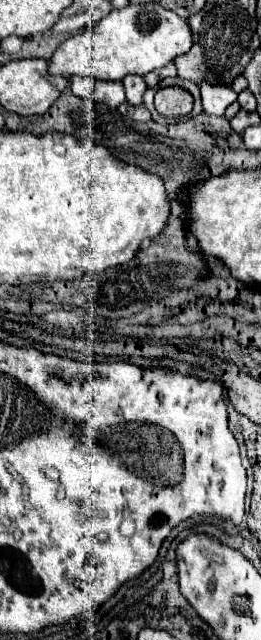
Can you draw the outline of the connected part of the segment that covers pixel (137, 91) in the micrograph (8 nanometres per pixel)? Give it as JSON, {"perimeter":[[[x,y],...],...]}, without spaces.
{"perimeter":[[[126,76],[126,80],[122,80],[122,82],[124,82],[124,88],[126,88],[126,100],[130,100],[130,104],[134,104],[134,106],[140,106],[142,104],[142,96],[144,96],[144,92],[148,88],[144,78]]]}

